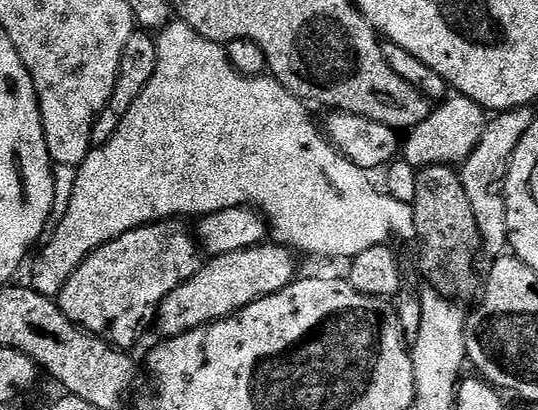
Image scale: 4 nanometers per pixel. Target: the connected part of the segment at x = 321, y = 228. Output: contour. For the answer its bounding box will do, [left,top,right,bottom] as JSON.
[31,19,417,298]

